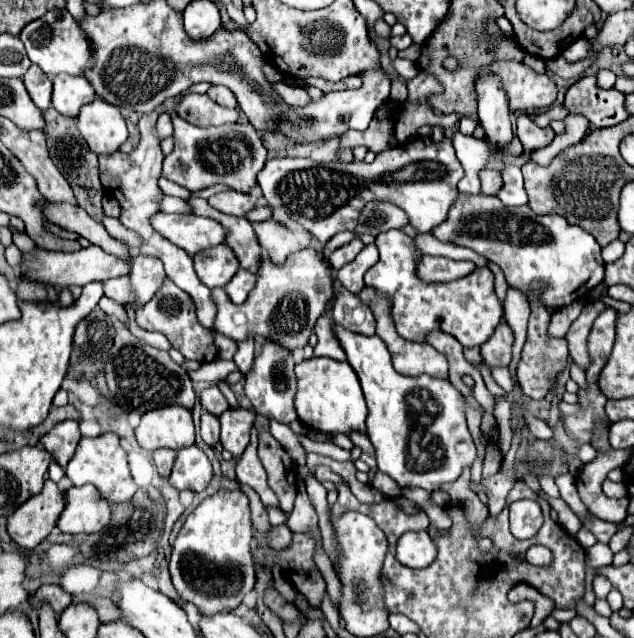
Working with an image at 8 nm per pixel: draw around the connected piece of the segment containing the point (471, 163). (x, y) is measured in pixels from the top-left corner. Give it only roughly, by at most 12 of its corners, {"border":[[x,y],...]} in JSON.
{"border":[[455,131],[451,139],[465,169],[459,191],[481,193],[479,171],[495,149],[485,137]]}

